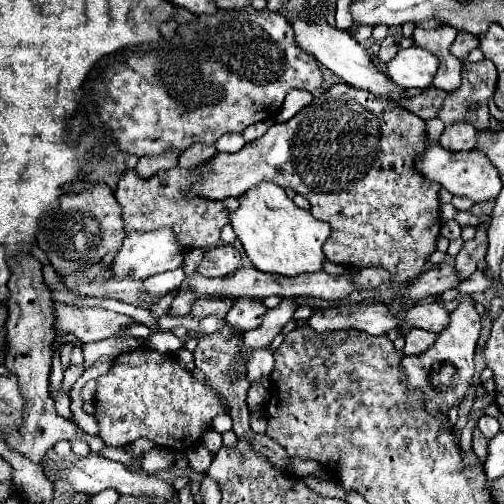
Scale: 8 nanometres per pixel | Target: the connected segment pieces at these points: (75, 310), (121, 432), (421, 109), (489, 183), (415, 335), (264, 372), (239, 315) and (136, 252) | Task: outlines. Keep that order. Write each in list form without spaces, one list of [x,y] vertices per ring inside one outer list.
[[[60,301],[52,303],[52,311],[56,315],[54,319],[56,331],[62,335],[72,335],[80,343],[92,343],[114,337],[114,333],[120,327],[134,321],[126,315],[106,311],[100,307],[76,307]]]
[[[146,347],[118,355],[110,371],[96,379],[94,407],[100,437],[106,445],[126,447],[146,437],[154,445],[176,453],[194,447],[202,433],[210,429],[214,417],[228,413],[222,407],[222,399],[192,373],[184,371],[172,355]]]
[[[430,87],[430,89],[426,89],[426,91],[420,93],[420,95],[404,97],[404,99],[400,101],[400,105],[402,105],[402,109],[406,109],[406,111],[418,115],[420,119],[428,121],[428,119],[434,119],[434,117],[436,117],[438,109],[442,107],[444,97],[446,97],[446,91],[436,89],[436,87]]]
[[[426,141],[426,151],[420,155],[418,159],[418,167],[416,167],[426,179],[440,183],[442,187],[446,187],[452,195],[460,195],[460,197],[468,197],[474,203],[484,203],[490,199],[496,199],[500,189],[502,189],[502,181],[498,171],[490,165],[488,157],[478,153],[478,151],[462,151],[462,153],[450,153],[446,149],[442,149],[438,143],[430,145]]]
[[[410,329],[410,331],[406,333],[404,353],[406,353],[406,355],[422,353],[422,351],[426,351],[426,349],[434,343],[434,339],[436,339],[434,333],[428,333],[428,331],[422,331],[422,329]]]
[[[266,347],[266,349],[260,349],[260,351],[250,353],[250,359],[246,363],[246,375],[248,375],[250,383],[254,383],[260,377],[268,377],[270,371],[272,371],[272,367],[274,367],[272,349]]]
[[[242,297],[234,303],[234,307],[226,315],[226,323],[240,329],[242,333],[258,327],[262,323],[262,317],[266,313],[266,305],[260,299],[248,299]]]
[[[170,227],[158,229],[158,231],[130,231],[126,233],[126,239],[116,255],[114,263],[114,275],[124,277],[124,275],[134,275],[136,279],[148,279],[152,275],[176,269],[184,261],[186,251],[178,247],[178,239],[174,239],[174,231]]]

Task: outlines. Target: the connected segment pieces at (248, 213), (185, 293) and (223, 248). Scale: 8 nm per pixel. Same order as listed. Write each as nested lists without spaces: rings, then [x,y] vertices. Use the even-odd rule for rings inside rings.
[[[260,183],[258,187],[252,187],[246,195],[240,195],[238,201],[240,207],[230,213],[230,225],[256,269],[290,277],[322,269],[326,259],[322,245],[330,235],[328,223],[318,221],[310,215],[310,211],[296,207],[284,189],[274,183]]]
[[[182,289],[182,293],[178,293],[176,299],[172,301],[172,307],[170,307],[172,309],[172,317],[184,317],[190,311],[194,301],[196,301],[196,297],[188,289]]]
[[[220,245],[204,251],[204,259],[198,265],[198,273],[204,277],[224,277],[238,269],[240,253],[232,245]]]

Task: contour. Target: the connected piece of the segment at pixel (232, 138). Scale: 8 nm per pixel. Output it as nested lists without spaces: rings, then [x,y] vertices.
[[[224,135],[224,137],[220,137],[220,139],[216,141],[214,147],[216,147],[220,153],[236,153],[238,149],[244,147],[244,139],[242,139],[242,135]]]

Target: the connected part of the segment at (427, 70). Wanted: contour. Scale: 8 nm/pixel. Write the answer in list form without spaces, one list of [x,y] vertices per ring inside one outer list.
[[[422,47],[400,49],[396,57],[386,63],[388,77],[402,89],[426,89],[438,71],[438,57]]]

